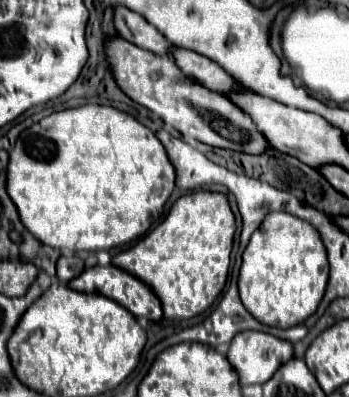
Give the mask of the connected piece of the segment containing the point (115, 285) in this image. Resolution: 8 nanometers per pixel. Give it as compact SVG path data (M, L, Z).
M93 266L79 278L73 278L69 286L79 292L107 296L127 308L135 318L149 316L149 320L157 322L163 316L161 302L153 294L153 290L135 276L115 266Z

